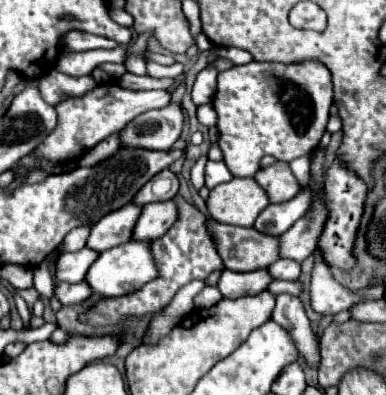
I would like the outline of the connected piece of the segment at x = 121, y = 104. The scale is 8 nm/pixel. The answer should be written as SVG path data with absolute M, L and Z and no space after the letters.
M109 78L105 82L99 82L97 88L85 92L83 96L71 96L55 106L57 110L57 126L55 130L37 146L29 156L21 158L19 166L21 168L35 168L41 162L51 162L51 164L77 164L83 154L87 154L93 146L97 146L101 140L109 138L111 134L121 132L133 118L147 110L159 110L165 108L171 102L171 94L161 90L161 92L133 92L127 88L119 86L117 78Z

